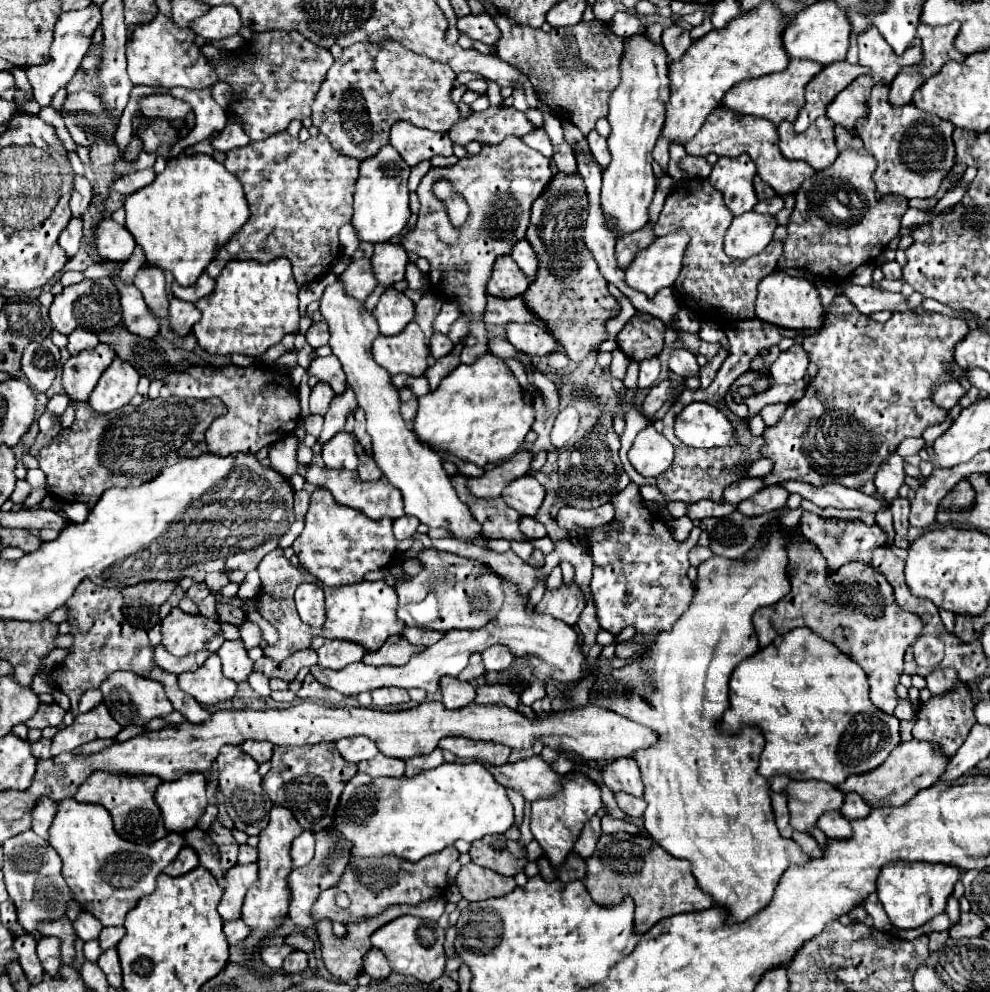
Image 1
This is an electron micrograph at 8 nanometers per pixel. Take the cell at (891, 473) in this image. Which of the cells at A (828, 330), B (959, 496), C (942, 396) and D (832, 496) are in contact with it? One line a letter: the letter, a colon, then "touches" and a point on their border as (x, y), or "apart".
A: touches (878, 469)
B: apart
C: apart
D: touches (882, 496)

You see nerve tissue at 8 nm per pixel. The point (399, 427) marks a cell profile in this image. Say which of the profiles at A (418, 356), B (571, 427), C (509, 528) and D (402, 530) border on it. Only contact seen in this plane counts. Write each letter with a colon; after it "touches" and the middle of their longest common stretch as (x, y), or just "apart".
A: touches (375, 360)
B: apart
C: touches (473, 517)
D: touches (413, 517)

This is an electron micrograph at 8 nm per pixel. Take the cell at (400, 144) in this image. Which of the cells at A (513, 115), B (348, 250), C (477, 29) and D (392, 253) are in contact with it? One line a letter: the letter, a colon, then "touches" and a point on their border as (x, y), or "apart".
A: touches (449, 139)
B: apart
C: apart
D: apart

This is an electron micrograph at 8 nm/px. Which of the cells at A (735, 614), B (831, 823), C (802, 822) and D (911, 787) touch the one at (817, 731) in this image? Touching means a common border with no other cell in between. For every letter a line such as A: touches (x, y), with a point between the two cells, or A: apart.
A: touches (746, 725)
B: apart
C: touches (816, 780)
D: touches (871, 768)

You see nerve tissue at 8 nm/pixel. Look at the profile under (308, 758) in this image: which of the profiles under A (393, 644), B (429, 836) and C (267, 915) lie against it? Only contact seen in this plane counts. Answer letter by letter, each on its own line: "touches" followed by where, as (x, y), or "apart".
A: apart
B: touches (339, 798)
C: touches (292, 814)

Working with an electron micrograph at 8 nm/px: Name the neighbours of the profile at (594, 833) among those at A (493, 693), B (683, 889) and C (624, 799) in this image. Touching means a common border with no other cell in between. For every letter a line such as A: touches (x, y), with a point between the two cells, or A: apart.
A: apart
B: touches (595, 847)
C: apart

